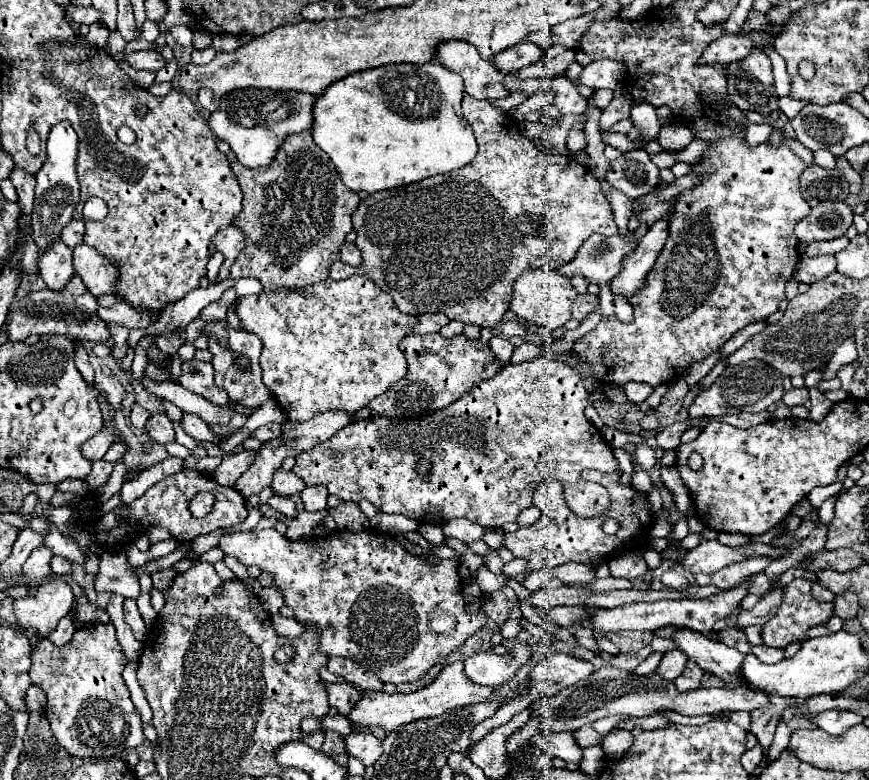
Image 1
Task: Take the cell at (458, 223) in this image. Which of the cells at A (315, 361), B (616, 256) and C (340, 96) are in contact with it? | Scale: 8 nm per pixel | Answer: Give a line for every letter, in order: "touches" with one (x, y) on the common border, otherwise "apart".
A: touches (380, 289)
B: touches (584, 242)
C: touches (447, 171)

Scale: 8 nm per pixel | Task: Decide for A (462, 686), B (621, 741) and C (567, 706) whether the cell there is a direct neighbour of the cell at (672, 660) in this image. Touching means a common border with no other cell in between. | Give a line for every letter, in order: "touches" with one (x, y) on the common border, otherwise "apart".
A: apart
B: apart
C: touches (663, 677)

